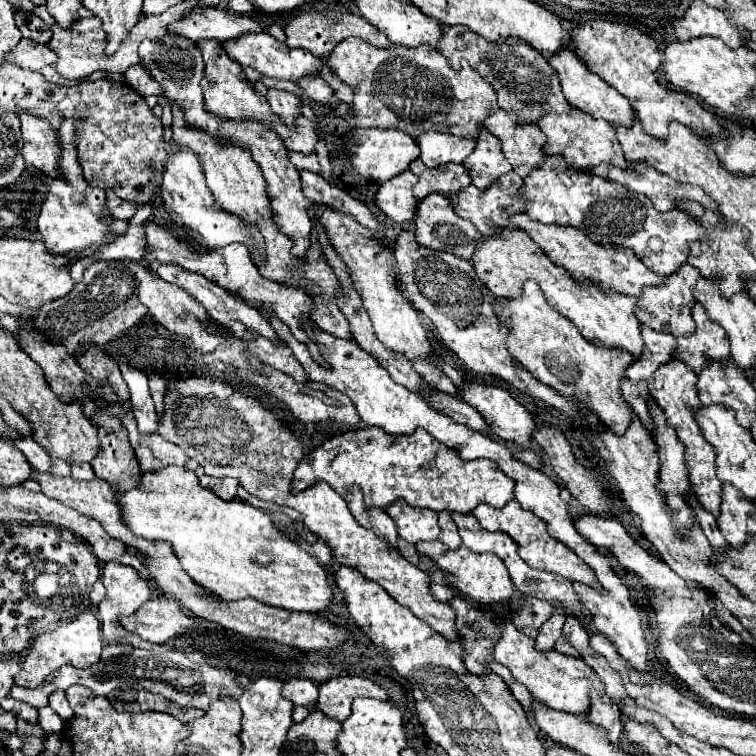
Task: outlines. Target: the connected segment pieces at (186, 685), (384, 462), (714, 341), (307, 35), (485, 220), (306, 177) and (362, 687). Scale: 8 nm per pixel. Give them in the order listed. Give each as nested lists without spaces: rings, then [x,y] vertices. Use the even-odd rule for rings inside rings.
[[[134,649],[128,655],[120,655],[116,659],[108,659],[108,661],[100,661],[88,669],[76,669],[72,665],[60,667],[44,685],[36,687],[36,689],[28,689],[28,687],[12,687],[10,697],[26,701],[34,707],[46,707],[48,705],[48,695],[54,691],[68,691],[70,685],[84,685],[88,689],[92,689],[96,695],[108,695],[110,691],[114,691],[118,685],[122,683],[140,683],[142,687],[146,687],[152,693],[164,695],[168,701],[174,701],[182,707],[196,707],[196,709],[208,709],[210,701],[222,699],[222,697],[234,697],[238,699],[246,689],[238,685],[234,671],[228,669],[216,669],[210,667],[206,663],[194,663],[190,661],[182,651],[146,651],[146,649]]]
[[[366,427],[333,436],[326,439],[322,447],[304,455],[294,471],[294,493],[318,483],[312,479],[320,479],[330,483],[342,497],[350,495],[350,487],[358,487],[364,495],[366,509],[388,509],[396,501],[406,501],[410,507],[456,513],[470,513],[478,503],[504,507],[506,501],[512,499],[512,479],[508,479],[494,461],[462,461],[454,449],[432,439],[424,429],[410,435],[390,435],[384,429]]]
[[[698,303],[694,305],[692,315],[696,321],[696,333],[692,337],[676,339],[678,341],[676,359],[684,361],[688,367],[690,367],[690,357],[692,357],[694,365],[700,365],[700,361],[708,363],[712,359],[728,361],[730,349],[728,349],[728,339],[726,339],[724,329],[720,329],[720,325],[710,321],[704,313],[704,307]]]
[[[304,9],[300,11],[298,15],[294,15],[286,25],[284,25],[284,33],[286,33],[286,45],[296,49],[306,49],[310,51],[314,57],[326,57],[344,37],[360,37],[376,47],[388,47],[390,41],[386,39],[384,33],[380,33],[376,27],[372,27],[364,17],[356,15],[356,13],[336,13],[336,15],[330,15],[330,13],[320,13],[320,11],[314,11],[314,9]]]
[[[510,171],[510,173],[502,175],[502,177],[498,177],[488,189],[476,189],[476,187],[470,183],[470,185],[468,185],[466,189],[462,189],[462,191],[446,193],[446,197],[450,199],[450,203],[452,203],[452,207],[454,207],[454,211],[456,211],[458,217],[468,219],[470,223],[476,225],[476,229],[478,229],[482,235],[488,235],[488,233],[492,233],[492,229],[490,229],[492,223],[498,225],[498,227],[514,227],[514,225],[508,221],[508,217],[510,217],[512,213],[520,213],[522,207],[524,207],[524,199],[518,195],[520,185],[522,185],[522,177],[516,175],[514,171]]]
[[[300,171],[300,183],[302,183],[304,195],[310,201],[328,203],[328,207],[334,207],[334,209],[340,209],[344,213],[354,215],[356,221],[360,221],[364,227],[372,229],[376,235],[382,235],[384,239],[394,239],[396,233],[400,233],[400,227],[396,231],[386,231],[384,233],[384,227],[378,225],[378,221],[370,215],[370,211],[368,211],[368,207],[364,203],[360,203],[358,199],[350,197],[338,185],[324,181],[320,175],[316,175],[312,171]]]
[[[334,677],[320,685],[318,709],[336,721],[344,721],[356,697],[388,699],[386,691],[366,677]]]

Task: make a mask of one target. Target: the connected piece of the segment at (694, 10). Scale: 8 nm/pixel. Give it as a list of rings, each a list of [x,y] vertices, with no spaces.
[[[694,1],[684,13],[684,17],[674,21],[676,37],[680,41],[690,41],[694,37],[718,37],[722,39],[730,49],[738,49],[744,45],[742,31],[728,21],[724,11],[704,5],[704,1]]]

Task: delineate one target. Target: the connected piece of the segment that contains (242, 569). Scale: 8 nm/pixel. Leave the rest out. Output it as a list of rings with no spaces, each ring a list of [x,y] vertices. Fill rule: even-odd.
[[[164,467],[160,471],[144,471],[140,485],[126,493],[116,493],[116,503],[120,507],[120,515],[124,525],[138,537],[148,541],[168,541],[184,567],[184,571],[204,589],[216,593],[224,601],[238,601],[246,597],[254,597],[256,601],[288,611],[324,611],[332,603],[332,587],[328,585],[326,569],[304,555],[304,551],[284,537],[274,525],[266,511],[254,509],[242,501],[222,501],[214,491],[204,489],[198,483],[194,471],[186,471],[184,467]],[[258,553],[272,555],[272,563],[268,567],[254,565],[254,557]]]

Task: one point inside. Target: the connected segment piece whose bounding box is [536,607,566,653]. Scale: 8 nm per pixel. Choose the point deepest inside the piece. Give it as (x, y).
(551, 630)

